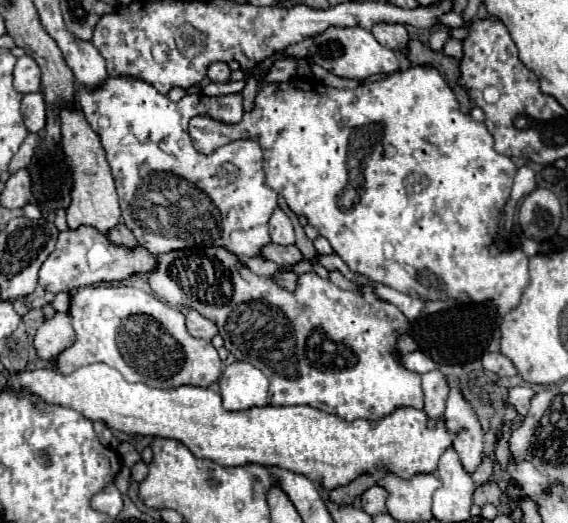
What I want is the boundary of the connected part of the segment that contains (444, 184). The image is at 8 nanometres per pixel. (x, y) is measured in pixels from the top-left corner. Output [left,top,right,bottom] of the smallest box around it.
[222,66,530,316]

